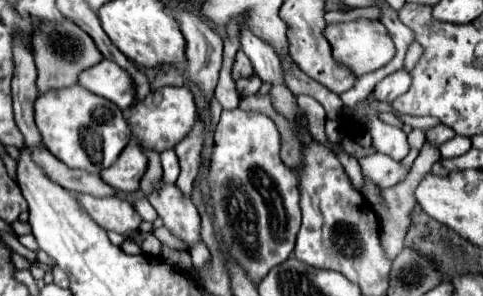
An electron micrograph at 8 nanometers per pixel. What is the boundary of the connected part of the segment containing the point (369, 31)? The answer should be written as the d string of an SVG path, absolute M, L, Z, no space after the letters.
M353 20L353 22L339 22L339 24L327 24L325 38L329 40L335 58L341 64L347 64L357 76L375 72L383 68L393 56L395 56L395 44L393 36L381 22L373 20Z

